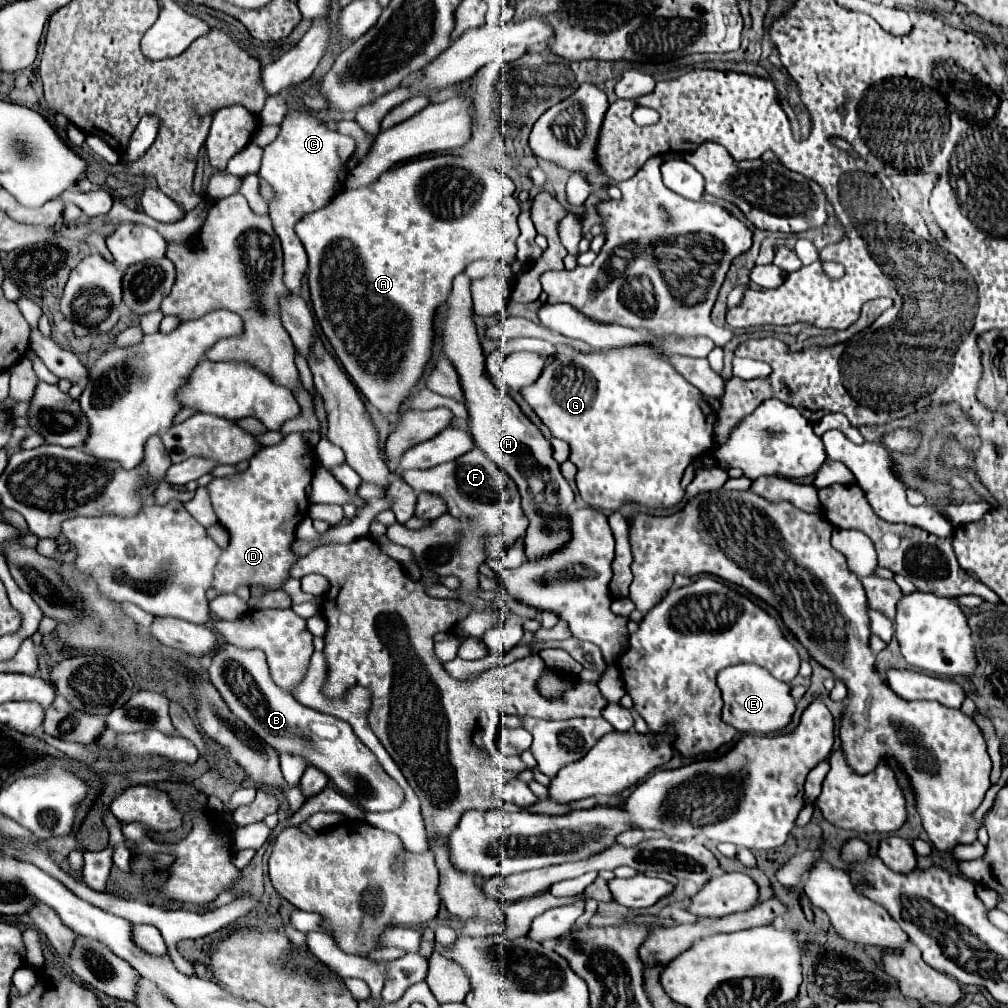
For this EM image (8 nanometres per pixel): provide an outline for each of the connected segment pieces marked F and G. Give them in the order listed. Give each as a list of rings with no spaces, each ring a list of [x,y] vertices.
[[[478,447],[454,461],[436,465],[432,469],[404,471],[402,479],[414,489],[442,495],[442,499],[446,499],[448,503],[448,513],[452,517],[472,519],[472,527],[476,529],[476,533],[486,537],[488,557],[502,557],[502,551],[508,549],[520,535],[524,535],[528,527],[528,517],[522,511],[516,483],[500,467],[496,467],[496,463],[492,463]]]
[[[630,347],[628,351],[598,351],[598,353],[576,353],[574,359],[562,357],[560,353],[554,359],[546,361],[546,367],[538,381],[526,389],[522,389],[522,397],[528,401],[528,405],[534,409],[534,413],[542,419],[542,423],[550,429],[550,433],[570,445],[570,461],[578,467],[576,485],[580,491],[580,497],[594,509],[608,509],[618,511],[624,503],[636,503],[650,509],[670,509],[678,505],[684,497],[684,489],[680,487],[680,479],[684,475],[684,469],[696,459],[700,453],[704,453],[708,447],[712,447],[714,437],[714,423],[716,423],[716,411],[702,399],[702,393],[696,391],[680,373],[672,369],[666,361],[658,359],[656,349],[648,351],[648,347]]]

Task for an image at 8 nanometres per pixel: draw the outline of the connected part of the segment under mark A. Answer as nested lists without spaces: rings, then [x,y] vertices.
[[[436,155],[436,157],[428,157],[428,159],[408,161],[404,165],[398,165],[394,169],[386,171],[384,175],[380,175],[380,179],[376,179],[374,183],[370,183],[366,187],[342,191],[328,207],[320,209],[316,213],[308,213],[296,223],[296,235],[300,237],[302,245],[306,247],[308,257],[310,257],[308,283],[310,283],[310,297],[312,297],[312,305],[314,305],[318,323],[320,323],[324,335],[328,337],[328,341],[332,343],[340,363],[344,365],[344,369],[348,371],[348,375],[352,377],[356,387],[360,389],[360,393],[384,415],[398,413],[402,401],[408,399],[410,391],[416,387],[416,383],[424,375],[424,369],[432,355],[434,315],[436,315],[436,309],[448,299],[448,295],[452,291],[452,279],[458,273],[462,273],[476,259],[494,259],[494,261],[502,261],[506,265],[512,265],[518,259],[516,257],[516,239],[518,239],[516,217],[520,213],[520,205],[518,205],[518,199],[514,197],[516,187],[512,183],[512,179],[494,167],[482,167],[480,171],[470,171],[470,169],[464,169],[462,165],[458,165],[458,161],[460,161],[460,157],[456,157],[456,155]]]

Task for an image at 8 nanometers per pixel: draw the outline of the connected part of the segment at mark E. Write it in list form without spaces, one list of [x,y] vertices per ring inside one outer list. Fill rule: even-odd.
[[[734,665],[718,673],[718,687],[722,689],[722,721],[744,733],[772,733],[786,727],[796,711],[796,701],[790,695],[790,687],[774,679],[758,665]]]

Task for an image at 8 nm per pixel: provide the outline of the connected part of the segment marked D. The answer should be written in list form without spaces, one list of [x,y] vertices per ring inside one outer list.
[[[290,433],[278,445],[262,447],[258,451],[258,455],[250,459],[250,467],[244,473],[234,475],[234,477],[214,479],[208,485],[214,513],[220,521],[220,525],[230,533],[230,545],[222,551],[218,565],[214,569],[212,589],[218,591],[218,595],[234,593],[242,585],[246,585],[248,589],[258,587],[264,593],[268,593],[268,591],[280,589],[282,583],[290,579],[290,569],[300,559],[300,555],[296,555],[292,551],[292,545],[296,539],[294,537],[296,525],[308,515],[306,487],[312,483],[312,475],[316,469],[314,461],[316,461],[316,453],[312,447],[308,447],[304,435]]]

